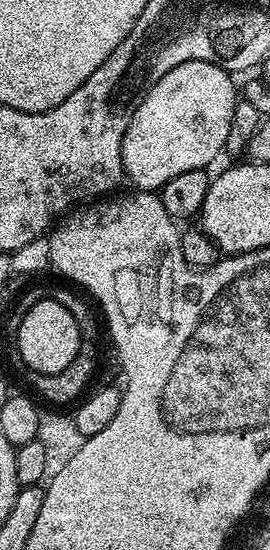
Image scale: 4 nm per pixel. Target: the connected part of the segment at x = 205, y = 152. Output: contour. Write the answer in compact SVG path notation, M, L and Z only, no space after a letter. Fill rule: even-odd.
M193 60L176 66L176 70L168 70L152 90L140 102L136 114L132 114L132 122L128 122L128 130L122 143L122 171L138 190L161 190L168 181L176 178L176 174L184 174L187 170L209 169L210 163L219 155L223 155L228 126L232 126L232 114L236 103L235 77L225 72L219 64Z

